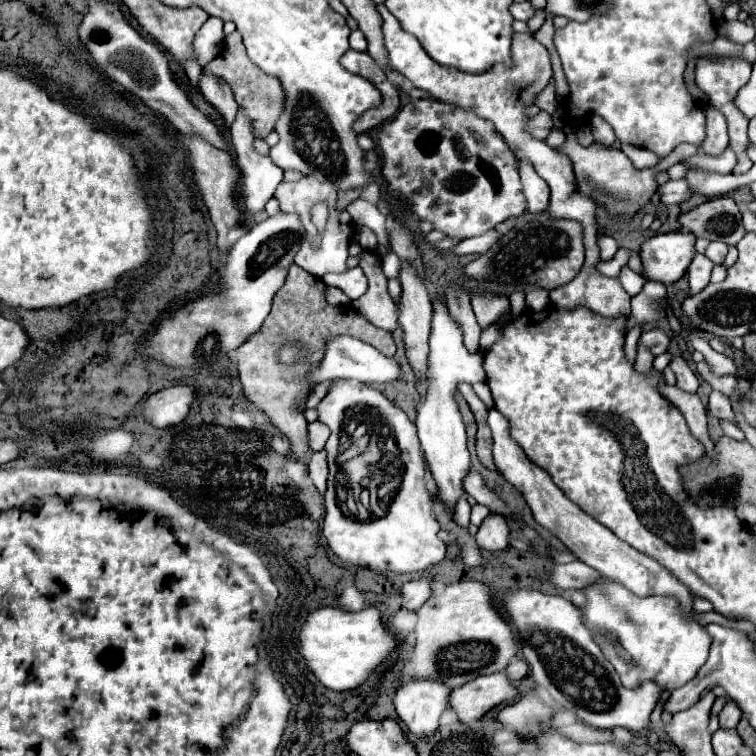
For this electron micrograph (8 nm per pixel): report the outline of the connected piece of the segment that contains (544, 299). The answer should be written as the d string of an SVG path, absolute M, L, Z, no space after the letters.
M533 288L527 292L527 308L539 312L547 304L549 304L549 292L545 292L545 288Z

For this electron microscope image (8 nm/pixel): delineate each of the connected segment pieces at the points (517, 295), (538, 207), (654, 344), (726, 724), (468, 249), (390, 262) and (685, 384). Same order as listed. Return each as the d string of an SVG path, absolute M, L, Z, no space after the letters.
M515 290L509 297L510 305L512 308L512 318L515 320L523 310L525 310L525 292L523 290Z
M517 158L517 164L519 164L519 176L521 176L521 184L523 184L523 194L529 204L529 212L547 210L547 204L549 204L547 182L539 178L539 174L535 172L531 162Z
M655 328L655 330L649 330L649 332L641 334L641 344L647 346L647 348L651 348L651 352L655 356L659 356L659 354L667 352L667 348L669 348L669 336L663 330Z
M729 702L723 712L721 712L721 728L735 728L741 720L741 708L737 706L737 702Z
M493 229L487 234L481 234L477 238L467 238L463 240L459 246L455 246L451 252L453 254L481 254L487 252L491 248L491 244L495 244L499 239L499 234Z
M388 253L382 259L382 270L387 279L397 278L401 268L401 261L398 256Z
M675 356L673 362L671 362L671 368L675 370L677 374L677 386L685 392L697 392L699 388L699 380L697 376L691 372L691 368L687 366L687 362L681 358L681 356Z

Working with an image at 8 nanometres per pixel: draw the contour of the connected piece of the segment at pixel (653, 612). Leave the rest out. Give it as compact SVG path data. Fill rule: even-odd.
M603 578L603 584L595 584L595 588L589 588L585 596L587 604L581 608L585 624L601 634L603 652L607 652L607 658L613 662L625 688L637 688L643 680L657 680L661 690L675 690L687 684L705 664L711 640L705 628L701 628L699 624L691 624L691 620L683 620L679 604L675 604L675 600L667 600L661 596L631 596L627 588L607 578ZM603 632L617 634L621 646L633 660L631 664L615 656L615 648L611 648L611 644L603 638Z

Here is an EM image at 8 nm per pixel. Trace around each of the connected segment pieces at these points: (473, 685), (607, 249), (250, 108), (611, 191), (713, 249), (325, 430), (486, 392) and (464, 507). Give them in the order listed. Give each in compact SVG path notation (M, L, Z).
M493 672L487 676L477 676L475 680L455 688L451 692L449 704L455 708L461 722L469 724L483 718L487 712L497 710L515 702L517 688L505 672Z
M603 236L603 238L599 238L597 244L599 244L599 250L601 250L601 260L611 260L613 254L617 252L617 248L619 248L617 242L615 242L611 236Z
M233 32L225 38L225 50L213 62L209 62L205 66L205 72L211 72L211 74L227 80L227 84L231 84L231 90L235 92L235 100L239 102L239 106L243 106L247 110L247 114L253 122L257 138L263 138L273 130L275 120L279 118L279 114L283 110L283 88L281 88L279 80L267 76L265 72L261 72L261 68L257 68L249 60L239 32Z
M569 134L565 144L561 148L557 148L559 152L563 152L571 164L573 164L573 170L575 170L575 184L577 184L577 192L583 194L583 196L589 196L593 198L595 202L599 202L601 206L607 208L607 212L613 216L613 222L615 224L621 224L621 222L627 222L631 220L645 204L651 202L651 196L653 192L657 190L657 182L655 182L655 176L659 172L665 172L669 170L673 164L679 164L683 162L685 158L691 158L695 156L699 150L691 144L681 144L679 148L675 148L675 152L671 152L667 158L663 158L657 166L653 168L645 168L645 170L637 170L633 166L633 162L621 152L621 150L615 150L615 148L607 148L603 144L591 144L589 148L581 146L575 138L575 134Z
M709 244L709 248L705 250L705 256L715 264L723 264L723 260L727 256L727 246L725 244Z
M313 422L309 424L309 438L311 438L311 450L317 452L325 446L327 438L329 438L329 426L323 424L323 422Z
M486 382L475 383L472 385L472 388L488 409L494 407L491 391Z
M463 494L457 504L455 504L455 522L463 528L469 526L469 514L471 514L471 506L467 502L467 494Z

